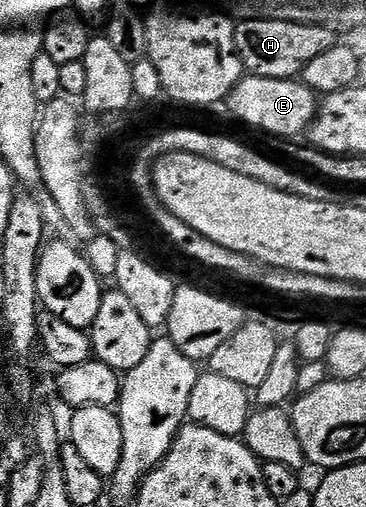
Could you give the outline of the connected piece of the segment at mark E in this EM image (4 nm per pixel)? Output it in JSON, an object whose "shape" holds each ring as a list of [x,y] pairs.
{"shape":[[[245,75],[240,78],[232,91],[231,97],[227,98],[226,105],[229,105],[242,120],[248,125],[255,125],[264,133],[273,133],[276,137],[296,137],[299,133],[307,134],[313,121],[316,120],[318,112],[318,97],[313,89],[300,79],[270,79],[269,77],[258,77]]]}

